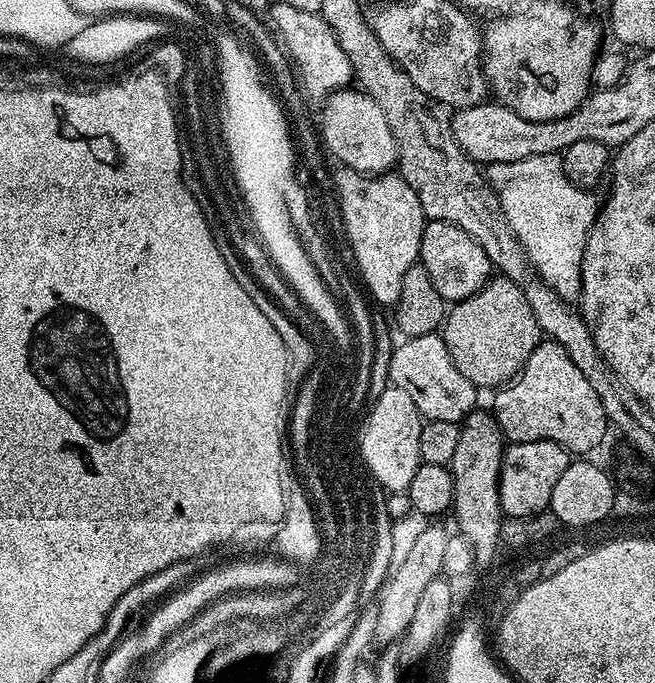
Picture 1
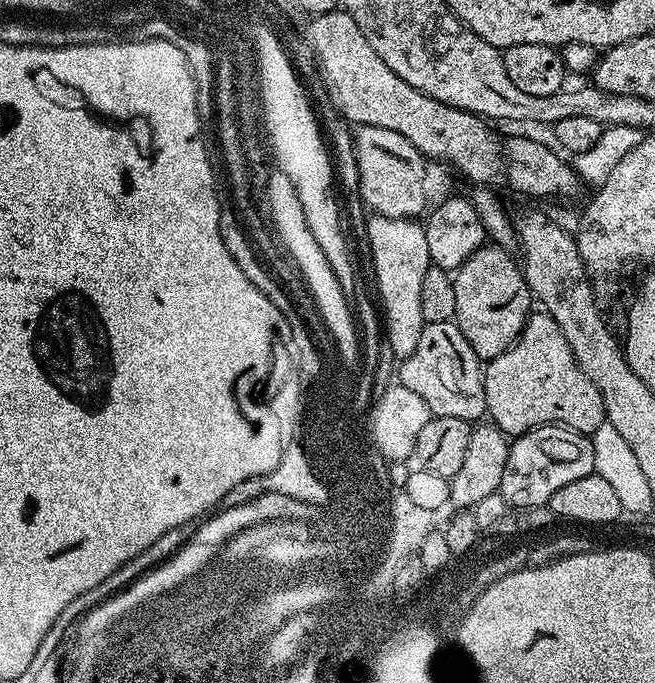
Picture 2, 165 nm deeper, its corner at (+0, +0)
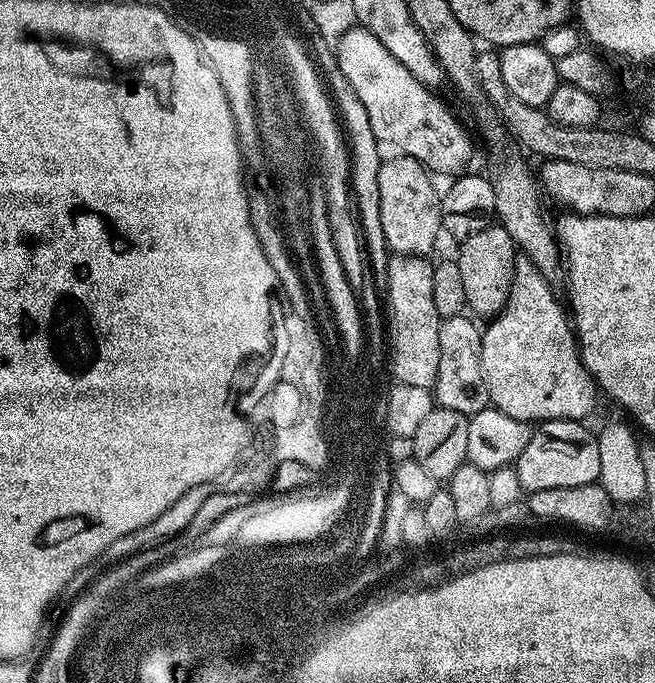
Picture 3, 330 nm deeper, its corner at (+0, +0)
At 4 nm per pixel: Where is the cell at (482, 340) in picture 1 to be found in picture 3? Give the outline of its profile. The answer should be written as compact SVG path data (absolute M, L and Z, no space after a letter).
M492 222L487 228L459 241L458 247L460 253L455 253L454 259L459 272L462 273L462 286L466 286L466 305L469 309L473 308L471 311L477 317L491 318L504 307L510 294L512 274L518 255L516 243L510 238L503 224Z

